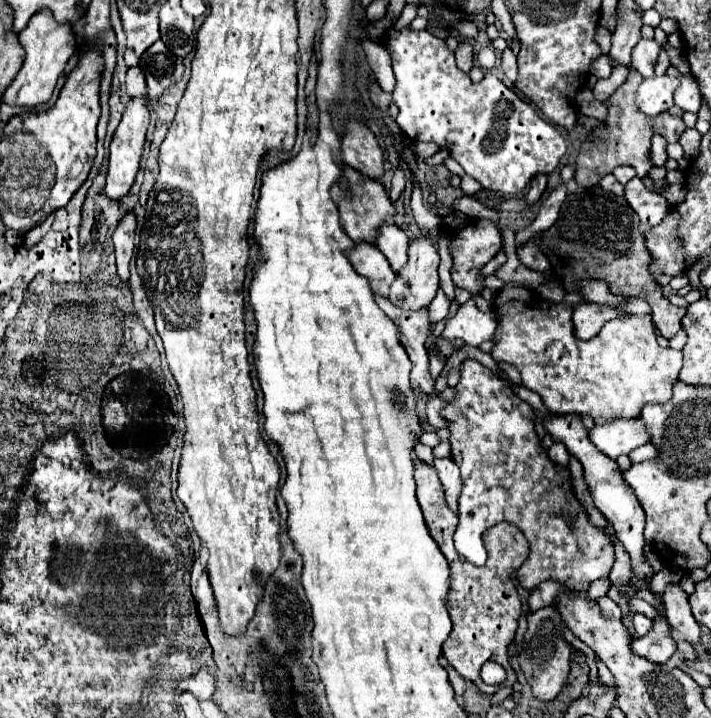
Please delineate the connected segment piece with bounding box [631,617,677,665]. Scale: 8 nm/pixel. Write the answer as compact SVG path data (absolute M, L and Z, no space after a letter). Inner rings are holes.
M659 617L653 623L653 629L645 637L633 639L631 651L639 657L645 657L651 663L659 663L659 665L665 663L677 651L669 623L663 617Z

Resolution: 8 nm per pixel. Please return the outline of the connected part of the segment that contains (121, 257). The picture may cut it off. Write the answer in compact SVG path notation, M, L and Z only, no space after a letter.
M127 213L123 217L121 225L117 225L113 233L113 243L115 243L115 257L117 257L117 271L121 281L129 281L129 263L133 259L133 237L135 237L135 215Z

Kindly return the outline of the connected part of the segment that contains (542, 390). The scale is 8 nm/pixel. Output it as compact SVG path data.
M507 283L503 289L499 289L495 293L495 299L493 299L493 311L497 315L497 329L493 333L493 349L491 349L491 355L497 363L509 363L513 365L519 373L521 373L521 383L523 387L535 391L541 395L543 399L543 405L549 409L549 413L557 415L577 414L577 415L591 415L595 419L595 423L607 423L611 419L631 419L631 417L637 417L641 413L641 407L645 403L665 403L669 401L671 397L671 387L675 385L677 377L679 377L679 371L681 371L681 351L673 351L673 349L663 349L659 347L657 343L657 337L655 337L655 325L651 321L651 315L621 315L621 317L615 317L611 321L607 321L603 325L603 329L591 339L591 341L581 341L575 337L575 327L573 327L573 307L567 305L567 303L549 303L545 299L541 299L533 289L525 287L525 285L517 285L517 283Z

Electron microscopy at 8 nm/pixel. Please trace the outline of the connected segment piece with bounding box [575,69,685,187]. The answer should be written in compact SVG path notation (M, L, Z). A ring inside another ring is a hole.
M629 71L627 81L609 97L609 117L607 117L607 133L605 129L597 129L597 141L593 143L583 143L581 153L577 157L577 167L575 167L575 181L581 187L595 187L601 177L611 173L617 163L629 165L637 171L639 177L645 177L647 171L653 167L649 161L649 145L651 145L651 135L653 131L659 131L665 135L668 143L675 143L679 140L679 135L685 131L685 123L681 117L673 115L663 115L663 117L645 117L635 105L633 105L633 93L637 91L639 83L643 77L637 71Z

